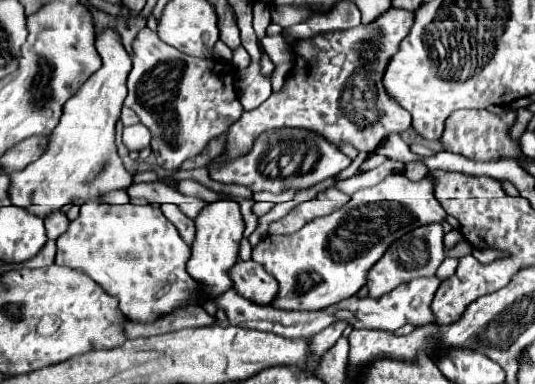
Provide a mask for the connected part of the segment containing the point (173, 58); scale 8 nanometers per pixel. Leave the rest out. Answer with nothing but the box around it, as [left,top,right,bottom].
[125,27,243,169]

